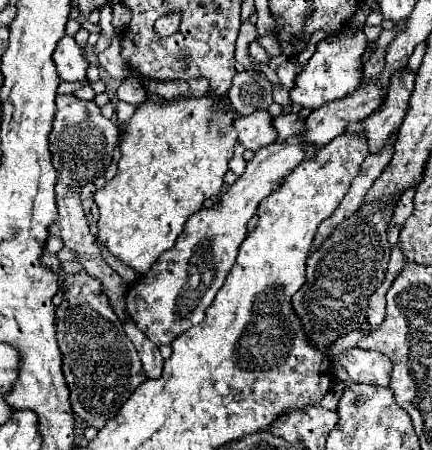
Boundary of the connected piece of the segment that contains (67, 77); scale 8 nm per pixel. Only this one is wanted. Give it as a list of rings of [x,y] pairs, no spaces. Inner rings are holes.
[[[66,35],[56,51],[54,51],[54,63],[58,67],[58,77],[66,83],[82,83],[86,81],[86,69],[88,61],[82,57],[80,45],[74,41],[74,37]]]

